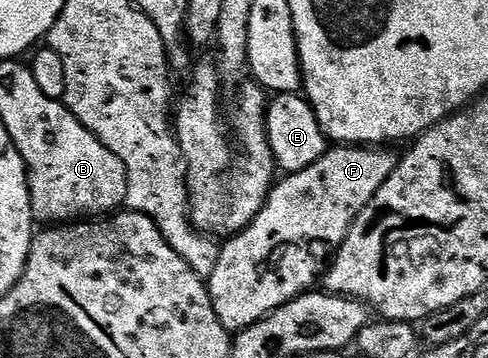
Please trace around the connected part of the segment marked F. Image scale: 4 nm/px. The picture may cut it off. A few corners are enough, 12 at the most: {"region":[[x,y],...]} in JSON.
{"region":[[334,145],[271,186],[208,280],[237,333],[307,294],[396,169]]}

